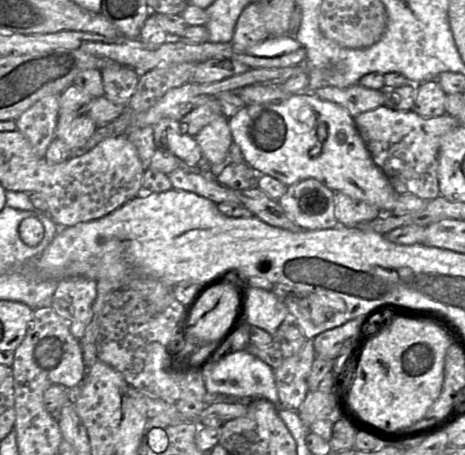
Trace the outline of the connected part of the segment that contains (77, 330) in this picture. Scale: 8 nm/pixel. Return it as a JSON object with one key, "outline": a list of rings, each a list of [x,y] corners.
{"outline":[[[75,277],[58,281],[52,307],[69,327],[71,334],[80,340],[92,318],[92,305],[97,295],[96,281]]]}

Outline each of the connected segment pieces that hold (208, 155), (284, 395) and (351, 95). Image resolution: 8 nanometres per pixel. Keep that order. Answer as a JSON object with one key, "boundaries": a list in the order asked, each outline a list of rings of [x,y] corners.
{"boundaries":[[[[224,115],[217,116],[200,130],[195,139],[201,149],[203,160],[210,165],[222,163],[233,143],[228,119]]],[[[306,339],[297,353],[284,358],[281,365],[274,369],[279,395],[277,408],[298,411],[308,392],[308,376],[315,357],[312,339]]],[[[358,83],[347,87],[322,87],[313,92],[322,100],[336,103],[346,109],[353,117],[384,105],[384,90],[365,88]]]]}

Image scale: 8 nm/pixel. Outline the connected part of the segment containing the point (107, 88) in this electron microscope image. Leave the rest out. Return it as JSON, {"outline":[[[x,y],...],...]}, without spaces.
{"outline":[[[121,65],[119,68],[104,68],[101,71],[105,96],[115,104],[127,106],[140,80],[134,69]]]}

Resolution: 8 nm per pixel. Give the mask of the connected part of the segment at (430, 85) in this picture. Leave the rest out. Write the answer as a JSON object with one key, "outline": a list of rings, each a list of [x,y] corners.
{"outline":[[[431,79],[415,85],[413,111],[425,118],[446,114],[446,96],[437,80]]]}

